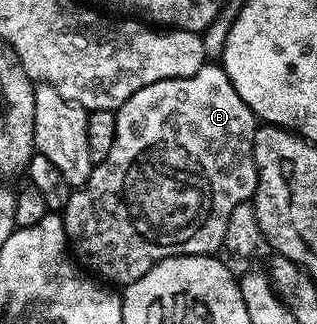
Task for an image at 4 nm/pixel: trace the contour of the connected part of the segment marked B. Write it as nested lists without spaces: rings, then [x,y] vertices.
[[[204,65],[197,73],[184,79],[166,79],[157,81],[153,85],[145,85],[145,89],[137,89],[137,93],[129,97],[129,101],[119,106],[119,110],[115,112],[115,120],[117,121],[117,137],[113,137],[113,149],[109,149],[107,162],[96,163],[92,166],[89,181],[82,187],[72,190],[67,207],[61,212],[63,228],[74,258],[100,280],[111,285],[116,285],[115,283],[126,285],[137,281],[145,273],[149,273],[149,269],[153,269],[155,263],[163,259],[172,259],[174,255],[210,255],[218,252],[223,247],[225,229],[229,225],[229,217],[233,209],[237,209],[237,205],[248,202],[254,196],[257,185],[257,169],[255,168],[257,120],[249,109],[249,105],[245,105],[245,101],[237,97],[237,89],[233,89],[222,66]]]

